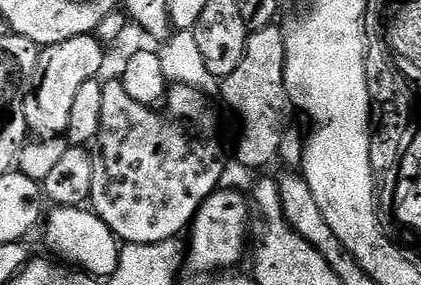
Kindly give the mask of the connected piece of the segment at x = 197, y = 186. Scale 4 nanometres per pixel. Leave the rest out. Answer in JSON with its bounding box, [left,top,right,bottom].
[89,79,229,245]

